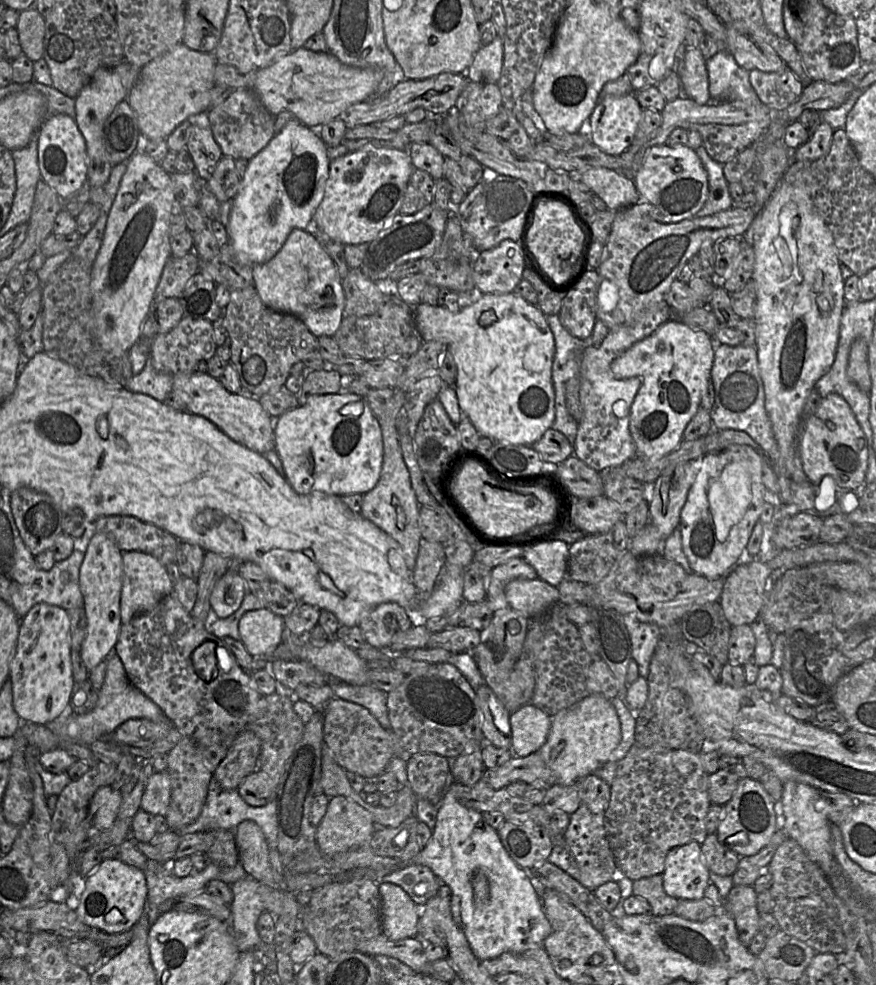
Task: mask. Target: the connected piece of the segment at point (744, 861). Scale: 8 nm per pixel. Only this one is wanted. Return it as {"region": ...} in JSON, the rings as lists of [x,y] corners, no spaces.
{"region":[[[779,828],[773,834],[770,842],[757,854],[742,857],[732,875],[735,886],[753,886],[762,869],[767,868],[777,848],[786,840],[787,834]]]}

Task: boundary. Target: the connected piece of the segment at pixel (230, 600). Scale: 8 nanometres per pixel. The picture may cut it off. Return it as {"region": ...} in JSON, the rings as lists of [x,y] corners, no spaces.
{"region":[[[227,571],[215,584],[210,595],[211,609],[219,618],[227,618],[241,606],[247,588],[235,571]]]}

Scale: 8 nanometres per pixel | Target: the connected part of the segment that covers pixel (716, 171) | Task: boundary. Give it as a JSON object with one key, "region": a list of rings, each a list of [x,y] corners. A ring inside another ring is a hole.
{"region":[[[703,145],[695,151],[708,174],[708,197],[703,207],[696,213],[696,217],[710,216],[729,210],[733,206],[733,200],[729,194],[723,165],[713,160]]]}

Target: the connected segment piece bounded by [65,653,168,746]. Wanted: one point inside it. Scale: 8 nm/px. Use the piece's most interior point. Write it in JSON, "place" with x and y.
{"place":[119,700]}

